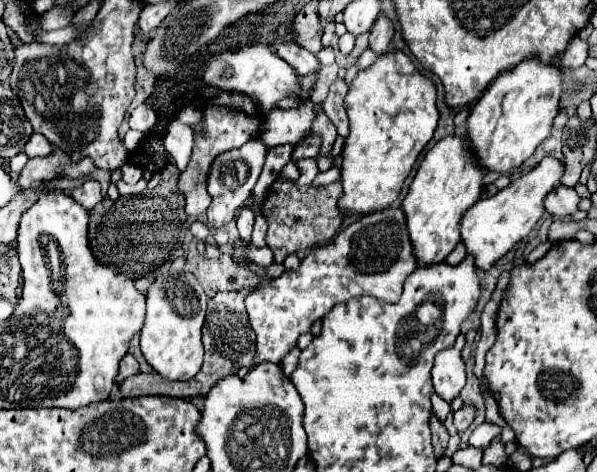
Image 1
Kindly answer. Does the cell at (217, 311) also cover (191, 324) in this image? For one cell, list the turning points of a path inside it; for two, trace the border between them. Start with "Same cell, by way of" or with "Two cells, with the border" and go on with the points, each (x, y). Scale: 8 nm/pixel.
Two cells, with the border (154, 372), (169, 380), (187, 382), (200, 372), (205, 355), (201, 330), (205, 323), (207, 302), (210, 295)

